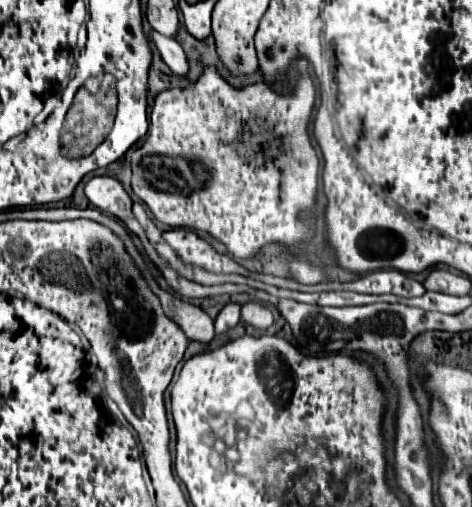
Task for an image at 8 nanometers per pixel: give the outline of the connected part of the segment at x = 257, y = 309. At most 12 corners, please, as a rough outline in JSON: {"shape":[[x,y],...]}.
{"shape":[[260,302],[242,306],[242,320],[264,332],[274,316]]}

